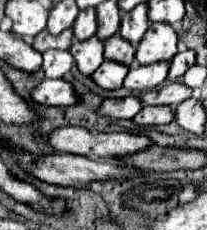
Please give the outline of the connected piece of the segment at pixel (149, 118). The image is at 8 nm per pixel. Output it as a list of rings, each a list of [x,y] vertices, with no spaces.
[[[144,107],[132,121],[140,127],[156,127],[156,125],[166,125],[170,123],[174,113],[170,107]]]

